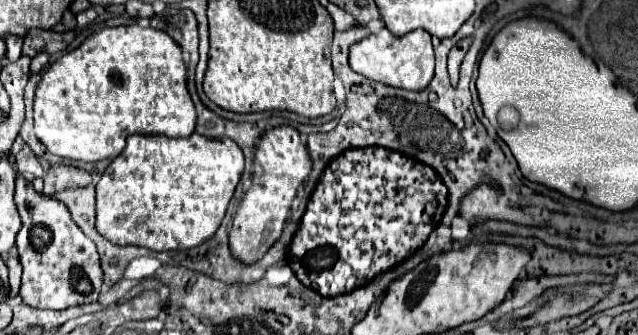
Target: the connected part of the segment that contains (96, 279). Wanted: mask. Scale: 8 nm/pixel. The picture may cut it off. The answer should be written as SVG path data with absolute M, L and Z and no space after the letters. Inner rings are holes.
M16 178L16 208L22 218L22 228L16 238L20 262L24 266L22 274L22 286L20 286L20 298L24 304L32 308L50 308L50 310L64 310L68 306L80 306L80 304L90 304L96 302L100 296L100 286L102 286L102 266L98 260L98 252L94 242L86 238L86 234L78 228L78 224L72 220L68 208L50 196L38 194L34 186L28 186L24 178Z

